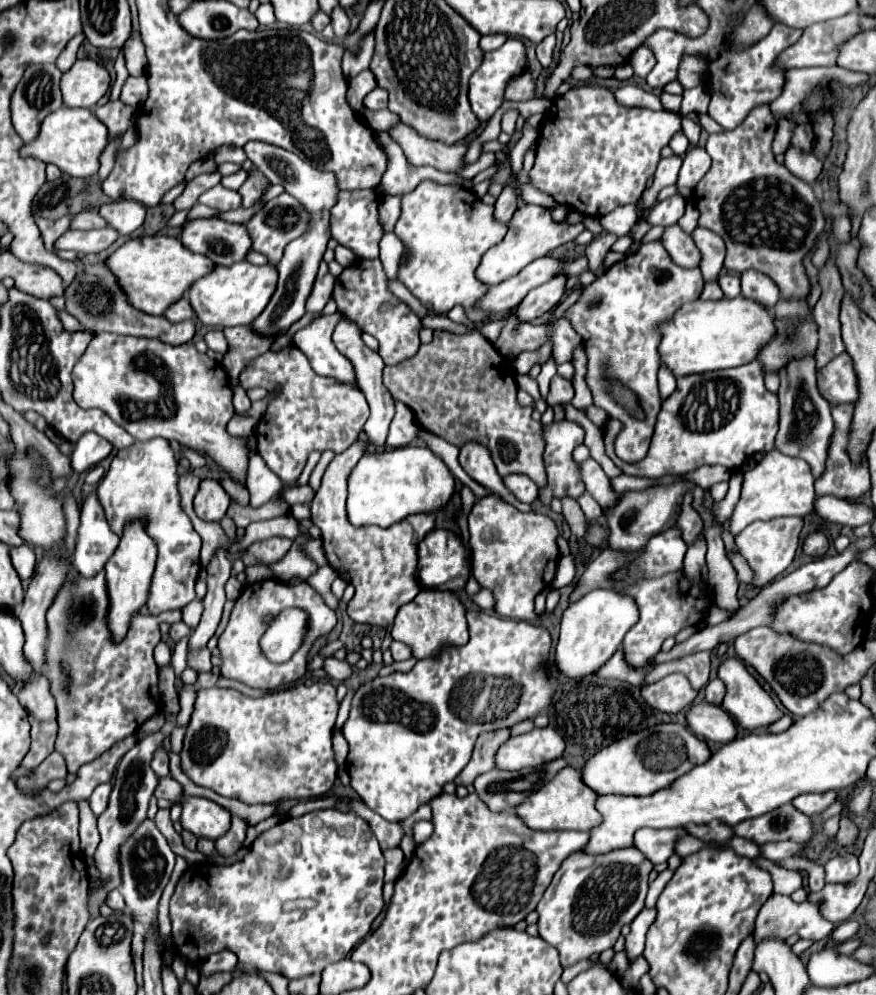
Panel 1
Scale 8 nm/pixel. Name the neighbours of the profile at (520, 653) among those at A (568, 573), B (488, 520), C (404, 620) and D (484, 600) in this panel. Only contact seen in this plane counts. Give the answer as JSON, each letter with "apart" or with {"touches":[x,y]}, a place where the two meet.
{"A":"apart","B":{"touches":[513,619]},"C":{"touches":[452,646]},"D":{"touches":[486,610]}}

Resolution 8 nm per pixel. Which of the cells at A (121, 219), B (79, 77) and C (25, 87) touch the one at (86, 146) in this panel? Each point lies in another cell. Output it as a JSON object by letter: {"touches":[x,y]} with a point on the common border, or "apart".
{"A":"apart","B":{"touches":[77,107]},"C":{"touches":[40,126]}}

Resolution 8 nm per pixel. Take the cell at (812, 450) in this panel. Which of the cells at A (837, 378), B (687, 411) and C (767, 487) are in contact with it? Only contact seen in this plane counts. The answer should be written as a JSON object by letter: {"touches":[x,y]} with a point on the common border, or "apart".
{"A":{"touches":[819,390]},"B":{"touches":[778,421]},"C":{"touches":[797,457]}}

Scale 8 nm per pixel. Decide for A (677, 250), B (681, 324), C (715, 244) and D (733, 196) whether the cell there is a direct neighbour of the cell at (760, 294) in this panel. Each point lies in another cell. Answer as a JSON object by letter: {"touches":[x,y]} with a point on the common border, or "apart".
{"A":"apart","B":{"touches":[756,302]},"C":"apart","D":{"touches":[766,276]}}

